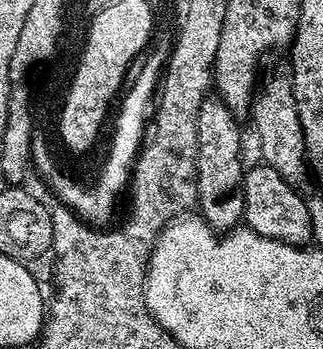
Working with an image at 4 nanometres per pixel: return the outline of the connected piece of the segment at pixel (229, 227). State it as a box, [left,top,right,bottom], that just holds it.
[197,97,245,233]

